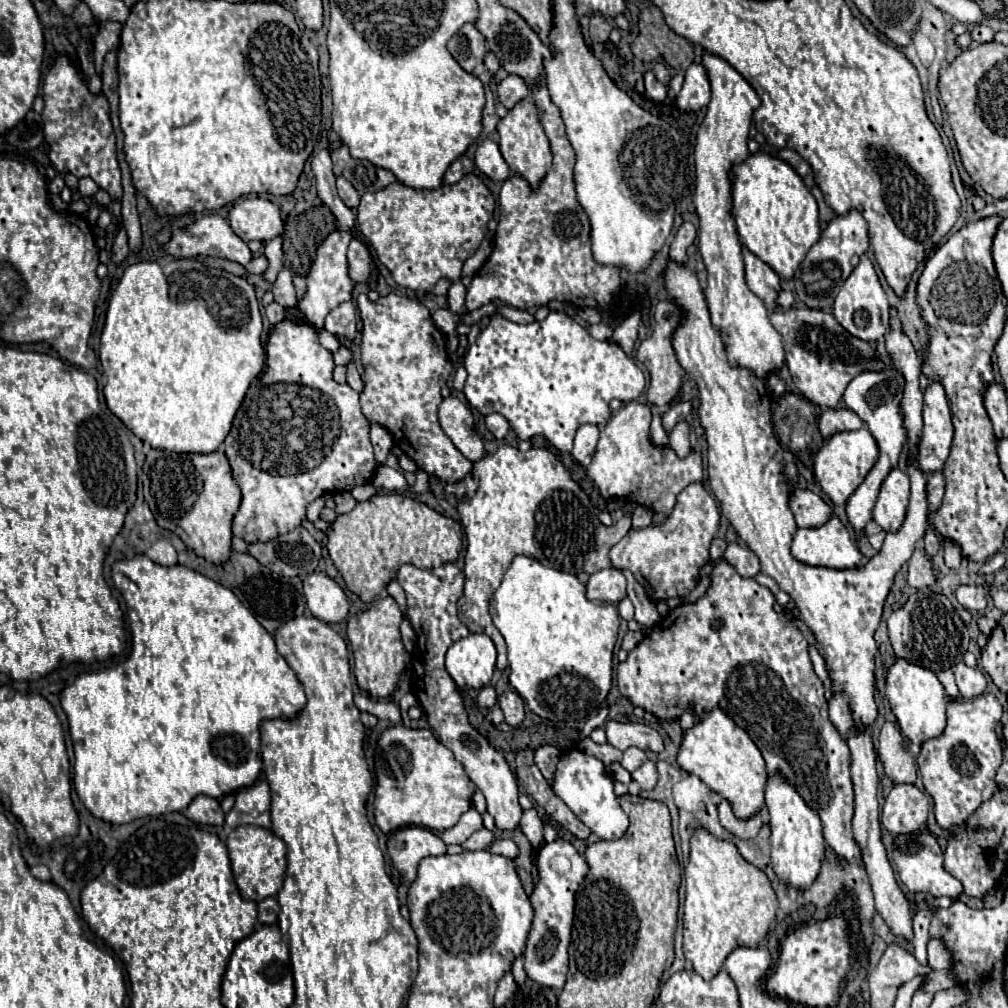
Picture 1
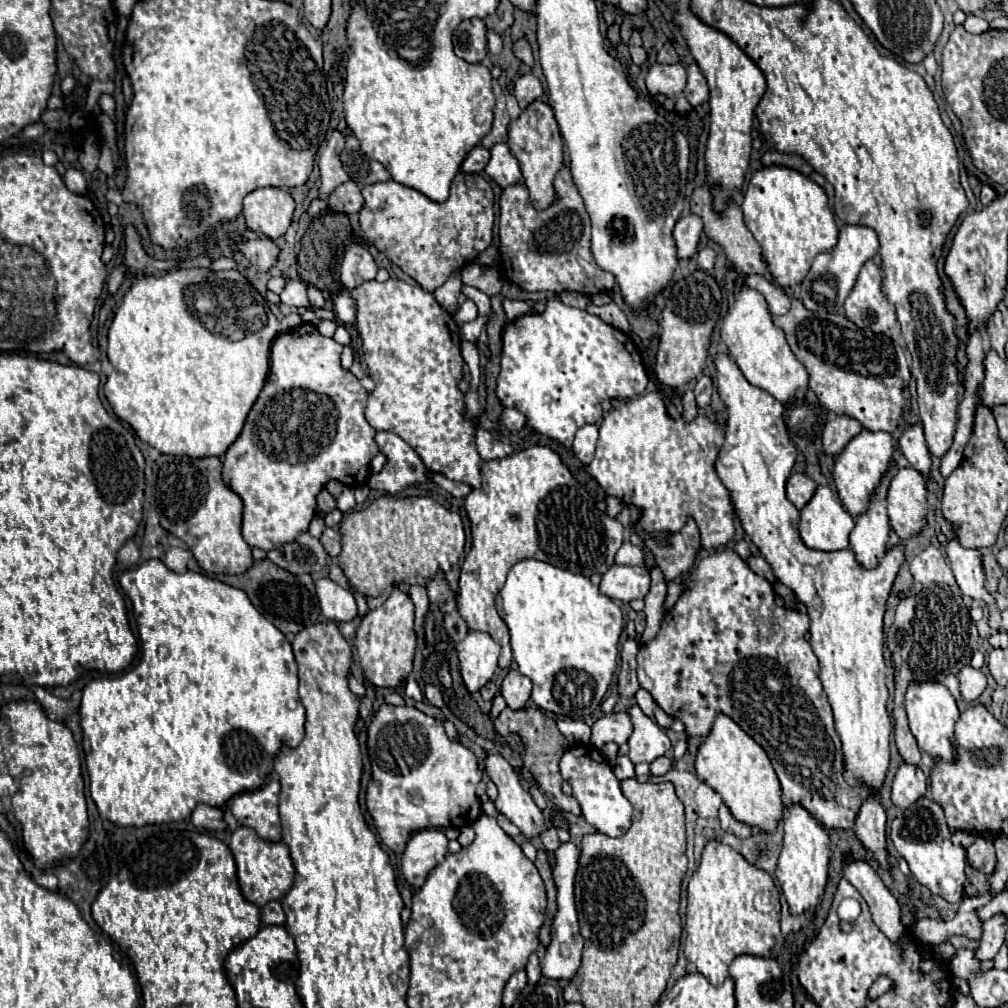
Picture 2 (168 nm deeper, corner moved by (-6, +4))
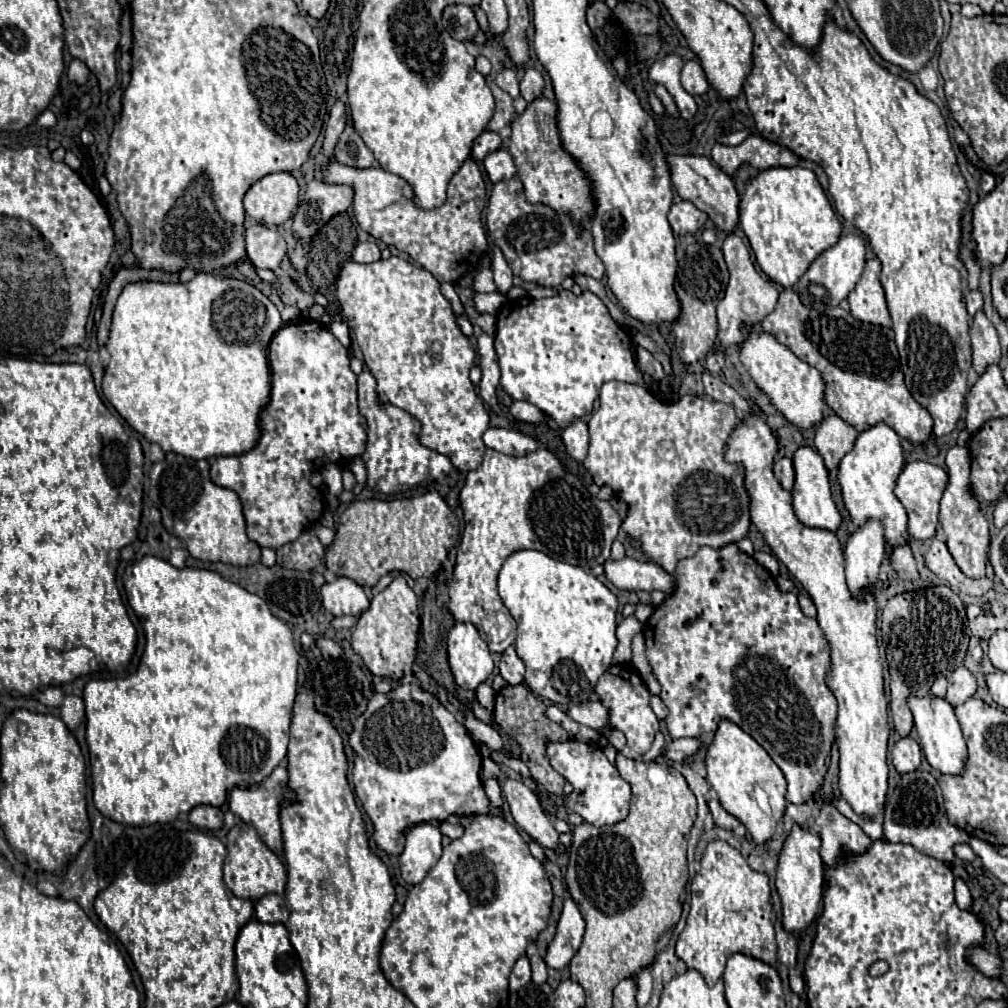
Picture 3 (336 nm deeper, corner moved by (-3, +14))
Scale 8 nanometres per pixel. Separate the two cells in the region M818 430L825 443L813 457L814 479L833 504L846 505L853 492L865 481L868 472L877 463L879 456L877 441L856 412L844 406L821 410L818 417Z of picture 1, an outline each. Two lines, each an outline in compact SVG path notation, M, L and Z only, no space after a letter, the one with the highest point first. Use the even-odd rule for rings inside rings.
M844 406L836 409L824 409L819 412L818 430L824 441L839 432L859 430L864 426L864 422L856 412Z
M868 427L859 430L839 432L830 436L820 450L814 454L814 479L820 484L822 492L833 504L846 505L853 492L865 481L868 472L877 463L879 448Z

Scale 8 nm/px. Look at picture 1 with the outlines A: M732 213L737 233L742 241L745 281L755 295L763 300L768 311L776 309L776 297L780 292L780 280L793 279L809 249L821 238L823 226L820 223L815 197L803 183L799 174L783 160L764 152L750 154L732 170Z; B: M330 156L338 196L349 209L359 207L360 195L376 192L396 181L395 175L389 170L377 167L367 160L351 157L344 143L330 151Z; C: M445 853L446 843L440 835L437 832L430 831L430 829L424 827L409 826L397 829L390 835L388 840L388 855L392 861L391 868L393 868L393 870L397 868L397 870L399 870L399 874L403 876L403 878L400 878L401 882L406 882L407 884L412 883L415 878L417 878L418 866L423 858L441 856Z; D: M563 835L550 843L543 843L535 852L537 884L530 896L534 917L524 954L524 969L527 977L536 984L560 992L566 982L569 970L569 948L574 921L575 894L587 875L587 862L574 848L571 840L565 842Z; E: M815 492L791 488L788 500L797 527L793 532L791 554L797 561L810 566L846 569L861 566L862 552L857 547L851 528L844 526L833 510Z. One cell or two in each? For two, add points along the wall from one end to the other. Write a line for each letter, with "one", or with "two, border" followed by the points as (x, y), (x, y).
A: two, border (742, 246), (744, 245), (759, 257), (780, 279)
B: two, border (336, 177), (340, 176), (346, 179), (360, 194)
C: one
D: one
E: two, border (832, 512), (821, 524), (817, 524), (814, 527), (797, 527)

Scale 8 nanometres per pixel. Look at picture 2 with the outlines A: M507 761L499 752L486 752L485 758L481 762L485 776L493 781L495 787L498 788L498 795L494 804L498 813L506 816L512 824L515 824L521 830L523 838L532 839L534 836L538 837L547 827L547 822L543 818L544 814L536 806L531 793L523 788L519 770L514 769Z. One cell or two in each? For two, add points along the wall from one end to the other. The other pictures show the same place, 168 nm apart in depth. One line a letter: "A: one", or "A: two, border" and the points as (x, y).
A: one

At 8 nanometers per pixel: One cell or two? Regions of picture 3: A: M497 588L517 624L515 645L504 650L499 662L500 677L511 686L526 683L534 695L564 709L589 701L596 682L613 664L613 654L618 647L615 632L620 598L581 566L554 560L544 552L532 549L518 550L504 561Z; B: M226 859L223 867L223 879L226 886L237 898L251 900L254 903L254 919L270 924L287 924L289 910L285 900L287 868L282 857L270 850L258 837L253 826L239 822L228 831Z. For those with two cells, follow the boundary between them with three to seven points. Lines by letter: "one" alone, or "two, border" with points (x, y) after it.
A: two, border (515, 645), (515, 652), (524, 666), (523, 682)
B: two, border (283, 896), (277, 893), (266, 893), (253, 902)

